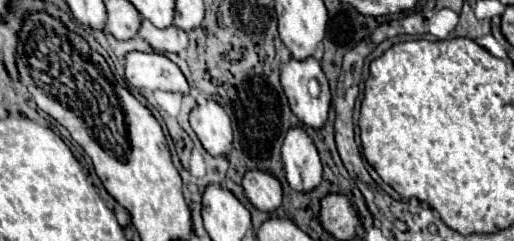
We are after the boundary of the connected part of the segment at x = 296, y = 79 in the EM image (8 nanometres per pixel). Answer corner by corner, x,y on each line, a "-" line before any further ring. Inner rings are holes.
289,56
289,60
281,68
281,86
289,98
291,110
301,118
303,124
313,128
321,128
325,124
331,94
327,78
313,56
305,60
-
313,82
319,84
317,94
311,92

